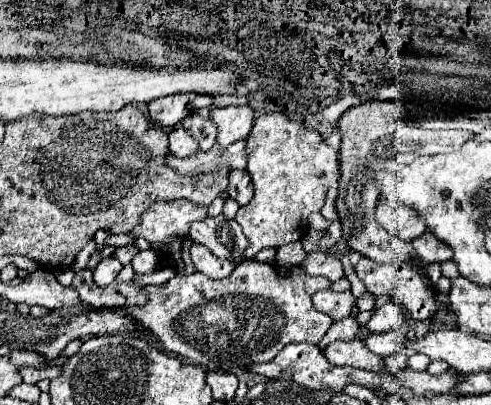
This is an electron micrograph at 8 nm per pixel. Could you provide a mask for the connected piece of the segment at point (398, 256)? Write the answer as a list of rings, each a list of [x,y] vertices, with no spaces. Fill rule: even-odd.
[[[364,102],[350,110],[346,110],[336,128],[342,134],[340,144],[340,188],[338,188],[338,200],[336,210],[342,224],[342,242],[354,250],[360,252],[366,258],[372,258],[376,262],[412,262],[418,266],[416,254],[412,244],[402,242],[400,238],[388,234],[374,218],[374,208],[378,202],[378,192],[374,188],[374,172],[388,168],[388,162],[396,160],[402,154],[414,156],[430,156],[430,154],[442,154],[458,150],[470,134],[458,132],[458,130],[422,130],[410,124],[402,124],[394,120],[396,104],[390,102]]]

